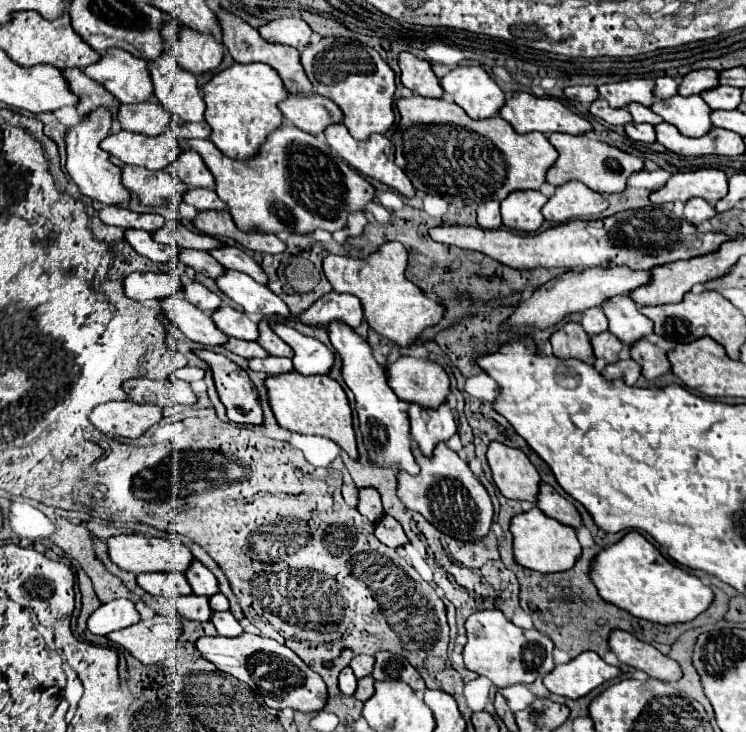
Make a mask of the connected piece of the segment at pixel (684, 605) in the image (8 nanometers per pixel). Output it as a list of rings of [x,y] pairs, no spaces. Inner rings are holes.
[[[635,531],[627,533],[619,543],[603,549],[595,557],[589,575],[605,601],[629,611],[633,617],[659,625],[693,621],[715,597],[711,587],[707,587],[699,577],[667,561],[653,543]]]

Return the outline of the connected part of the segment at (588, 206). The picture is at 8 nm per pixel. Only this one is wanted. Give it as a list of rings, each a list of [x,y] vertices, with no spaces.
[[[567,181],[557,187],[549,201],[543,205],[543,217],[553,223],[567,223],[577,217],[597,215],[607,209],[607,199],[591,191],[587,185],[579,181]]]

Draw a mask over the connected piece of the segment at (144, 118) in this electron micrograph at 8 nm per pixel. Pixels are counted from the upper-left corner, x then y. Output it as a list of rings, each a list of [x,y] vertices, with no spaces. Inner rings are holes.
[[[143,101],[139,105],[121,105],[117,119],[125,131],[155,137],[169,129],[171,113],[157,101]]]

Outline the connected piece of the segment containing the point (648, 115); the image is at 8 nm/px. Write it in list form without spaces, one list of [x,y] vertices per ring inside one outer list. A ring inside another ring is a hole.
[[[639,103],[629,105],[627,109],[629,109],[629,113],[633,115],[633,121],[635,121],[635,123],[649,123],[649,125],[657,125],[657,123],[661,123],[661,121],[663,121],[659,115],[655,115],[651,109],[647,109],[647,107],[639,105]]]

